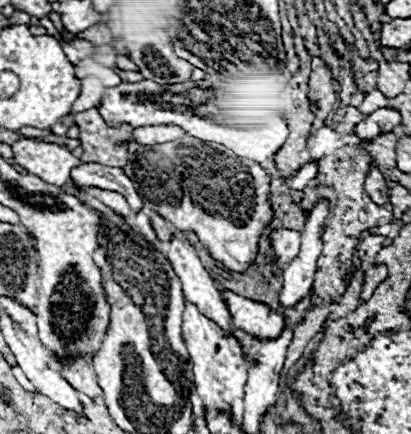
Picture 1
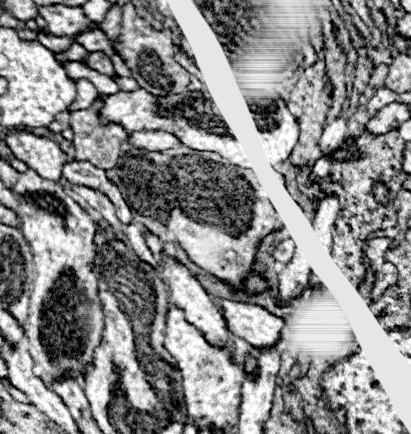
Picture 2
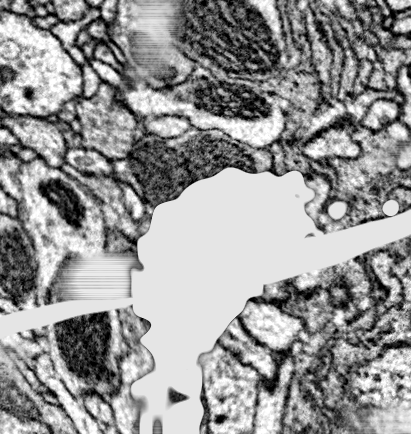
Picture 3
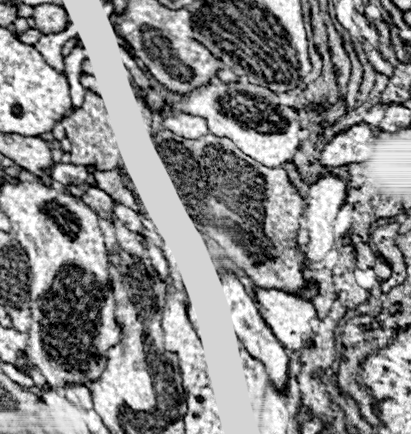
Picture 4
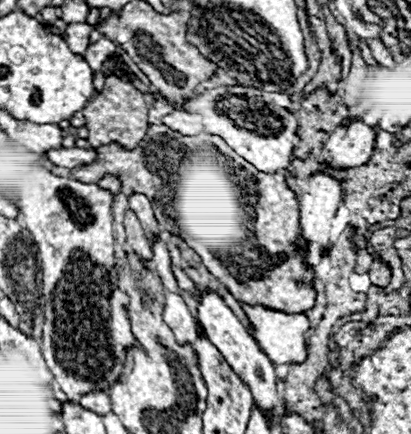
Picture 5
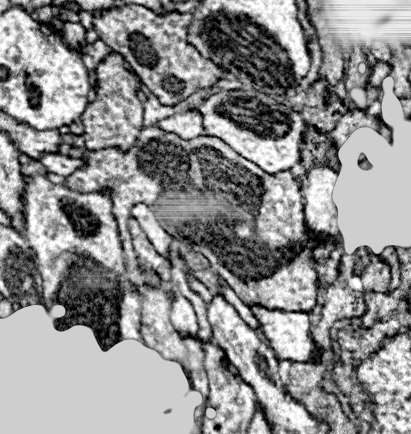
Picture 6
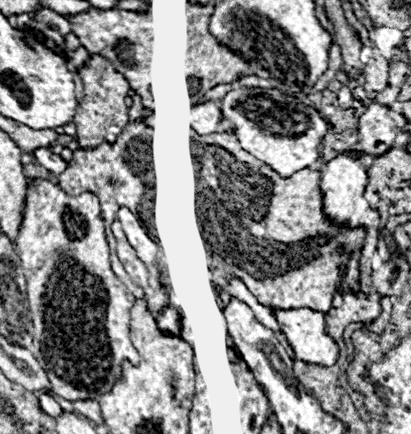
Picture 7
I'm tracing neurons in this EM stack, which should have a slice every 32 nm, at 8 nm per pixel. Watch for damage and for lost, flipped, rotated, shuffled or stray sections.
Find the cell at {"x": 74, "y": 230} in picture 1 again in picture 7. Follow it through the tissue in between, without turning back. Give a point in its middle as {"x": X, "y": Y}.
{"x": 81, "y": 315}

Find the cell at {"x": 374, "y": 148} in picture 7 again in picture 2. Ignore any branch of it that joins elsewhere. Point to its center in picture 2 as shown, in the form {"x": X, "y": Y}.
{"x": 322, "y": 168}

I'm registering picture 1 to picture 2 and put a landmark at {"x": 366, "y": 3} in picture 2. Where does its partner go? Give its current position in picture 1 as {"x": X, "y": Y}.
{"x": 356, "y": 10}

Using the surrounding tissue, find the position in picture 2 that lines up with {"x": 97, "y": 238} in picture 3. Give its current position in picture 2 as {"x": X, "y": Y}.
{"x": 92, "y": 247}

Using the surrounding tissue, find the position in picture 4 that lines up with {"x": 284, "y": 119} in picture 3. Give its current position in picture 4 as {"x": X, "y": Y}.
{"x": 296, "y": 132}

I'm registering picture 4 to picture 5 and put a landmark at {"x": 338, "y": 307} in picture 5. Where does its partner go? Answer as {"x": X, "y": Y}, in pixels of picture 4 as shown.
{"x": 346, "y": 301}

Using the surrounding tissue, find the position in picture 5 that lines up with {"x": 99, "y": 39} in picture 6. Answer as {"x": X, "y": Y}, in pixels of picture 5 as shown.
{"x": 102, "y": 37}

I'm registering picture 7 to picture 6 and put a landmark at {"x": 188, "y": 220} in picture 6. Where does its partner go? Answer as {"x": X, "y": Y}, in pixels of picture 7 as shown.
{"x": 203, "y": 219}

